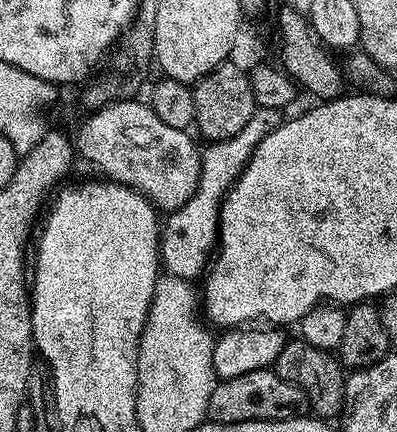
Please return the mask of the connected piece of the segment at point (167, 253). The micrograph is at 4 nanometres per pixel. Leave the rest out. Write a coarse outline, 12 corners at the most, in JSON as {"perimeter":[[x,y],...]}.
{"perimeter":[[279,112],[202,149],[193,198],[168,211],[161,264],[198,281],[217,244],[223,197]]}

